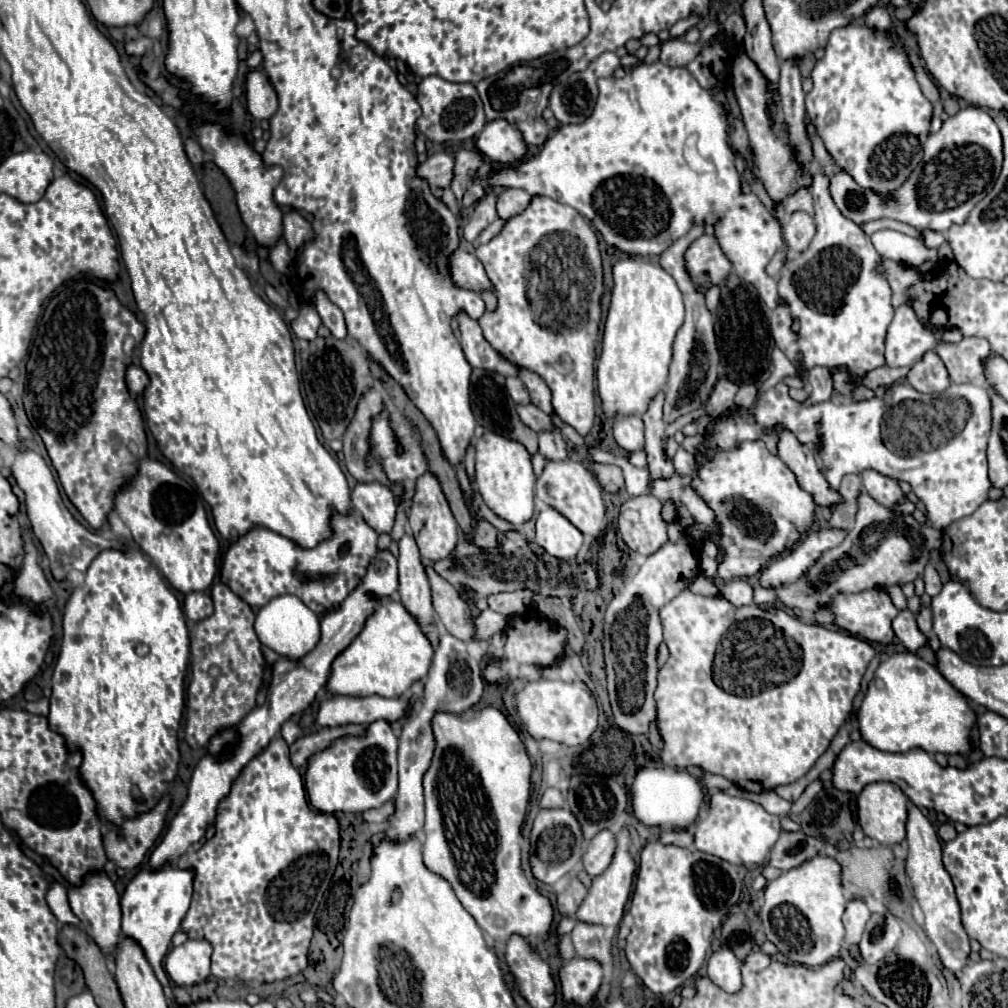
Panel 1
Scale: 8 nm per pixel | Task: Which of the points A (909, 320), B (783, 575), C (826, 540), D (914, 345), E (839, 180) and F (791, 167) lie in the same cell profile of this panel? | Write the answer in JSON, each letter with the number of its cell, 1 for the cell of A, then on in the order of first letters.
{"A":1,"B":2,"C":2,"D":1,"E":3,"F":4}

